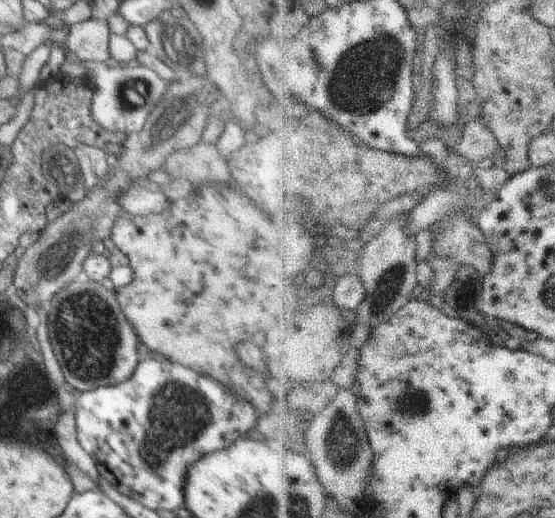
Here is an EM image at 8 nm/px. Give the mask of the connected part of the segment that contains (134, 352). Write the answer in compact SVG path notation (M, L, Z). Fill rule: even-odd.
M83 278L82 281L70 283L57 292L47 307L49 339L59 367L67 383L70 383L74 390L84 392L96 387L121 383L133 375L140 362L137 348L140 340L120 307L116 291L109 291L101 282Z

